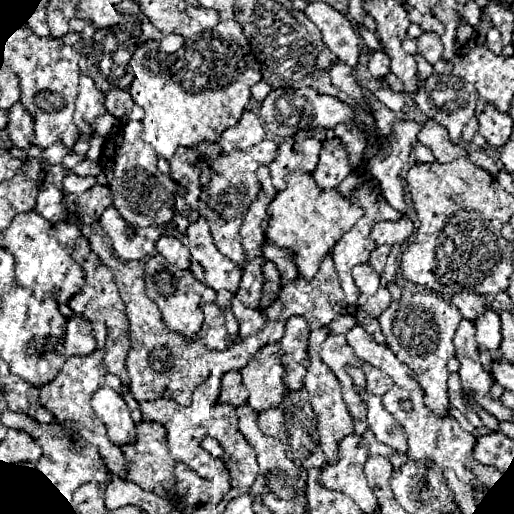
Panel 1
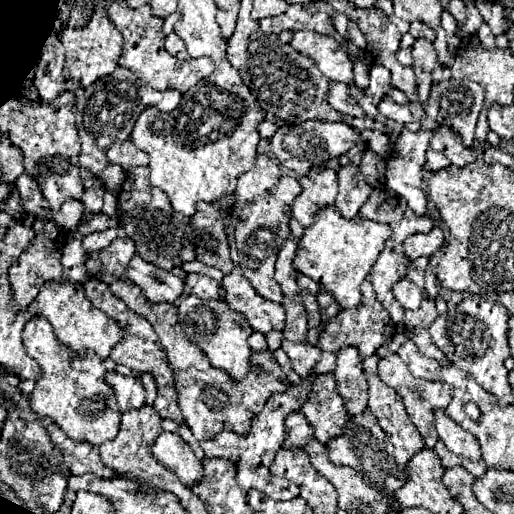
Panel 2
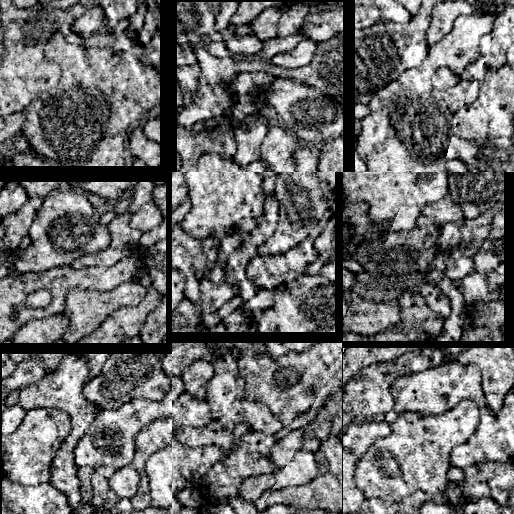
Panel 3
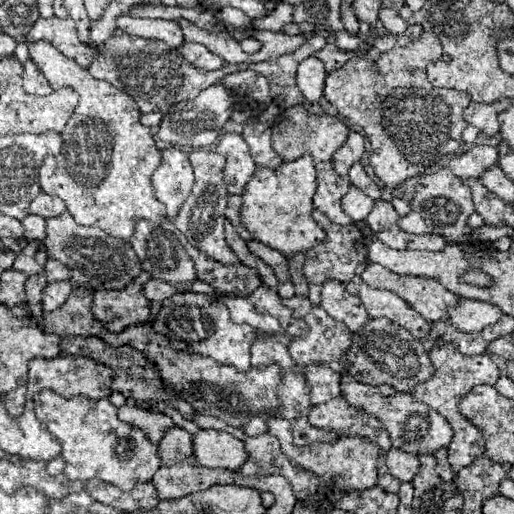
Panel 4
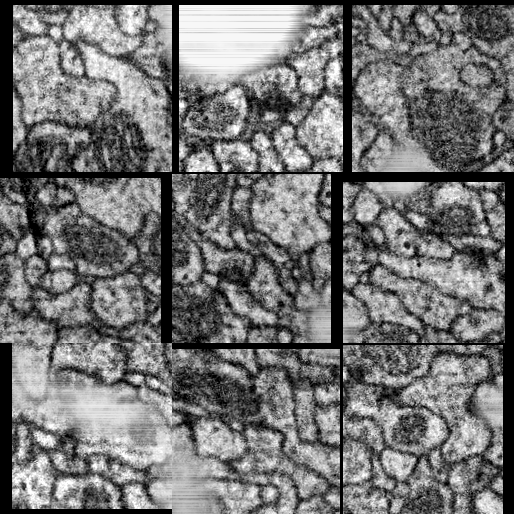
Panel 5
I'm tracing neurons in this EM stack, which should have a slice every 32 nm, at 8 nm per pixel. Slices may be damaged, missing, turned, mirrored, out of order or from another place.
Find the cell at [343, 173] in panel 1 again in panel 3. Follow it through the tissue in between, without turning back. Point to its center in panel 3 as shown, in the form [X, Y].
[249, 132]

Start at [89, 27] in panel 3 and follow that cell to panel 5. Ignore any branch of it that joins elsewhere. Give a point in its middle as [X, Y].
[425, 25]

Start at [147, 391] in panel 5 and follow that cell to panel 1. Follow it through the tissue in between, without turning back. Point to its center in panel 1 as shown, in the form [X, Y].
[82, 342]

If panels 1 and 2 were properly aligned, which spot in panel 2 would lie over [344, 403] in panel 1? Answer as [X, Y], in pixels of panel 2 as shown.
[410, 421]

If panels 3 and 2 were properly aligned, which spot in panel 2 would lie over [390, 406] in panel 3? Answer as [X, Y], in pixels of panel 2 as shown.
[112, 352]

